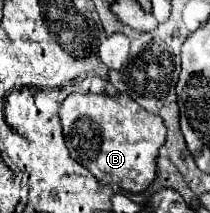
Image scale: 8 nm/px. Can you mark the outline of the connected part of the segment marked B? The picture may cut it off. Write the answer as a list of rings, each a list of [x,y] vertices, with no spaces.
[[[71,93],[59,111],[63,135],[71,157],[87,167],[101,185],[113,185],[123,191],[143,193],[155,179],[157,151],[165,143],[165,123],[145,111],[131,97]]]

